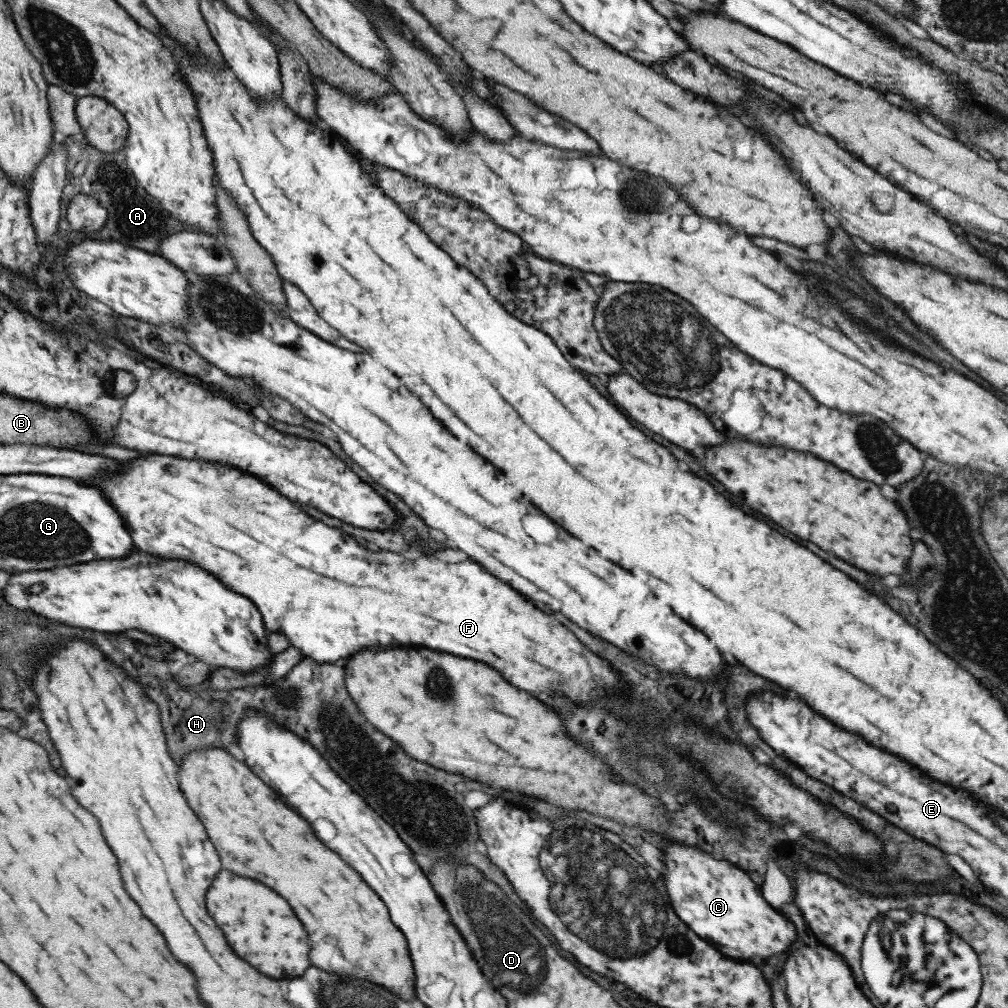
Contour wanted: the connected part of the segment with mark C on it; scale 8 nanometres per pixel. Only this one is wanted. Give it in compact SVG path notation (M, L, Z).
M669 844L663 856L667 868L663 882L671 898L671 908L701 940L735 960L750 960L753 956L767 959L787 953L795 938L793 924L761 898L759 886L743 870L683 844Z

